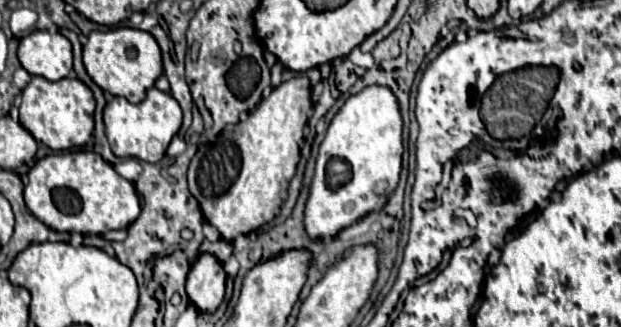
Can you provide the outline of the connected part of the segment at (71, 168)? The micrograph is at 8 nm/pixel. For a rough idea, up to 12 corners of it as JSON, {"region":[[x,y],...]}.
{"region":[[92,151],[28,171],[26,206],[54,231],[104,235],[142,211]]}

